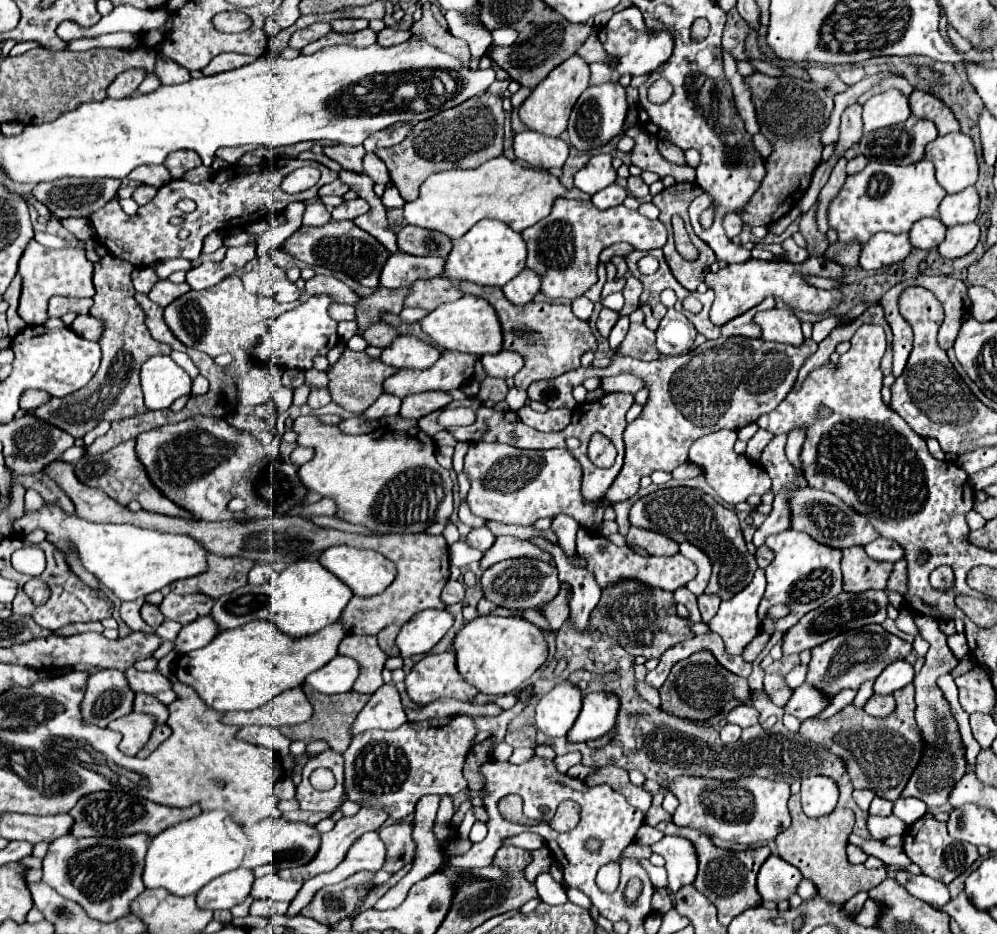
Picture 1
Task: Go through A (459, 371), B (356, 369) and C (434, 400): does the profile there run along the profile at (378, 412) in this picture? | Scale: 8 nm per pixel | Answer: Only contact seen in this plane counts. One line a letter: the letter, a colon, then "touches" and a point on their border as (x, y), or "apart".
A: touches (392, 394)
B: touches (372, 404)
C: touches (400, 405)

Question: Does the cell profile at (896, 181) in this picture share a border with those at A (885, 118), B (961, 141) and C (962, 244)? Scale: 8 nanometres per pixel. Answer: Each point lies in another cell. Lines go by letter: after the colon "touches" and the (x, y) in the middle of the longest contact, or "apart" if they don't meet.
A: apart
B: touches (935, 175)
C: apart

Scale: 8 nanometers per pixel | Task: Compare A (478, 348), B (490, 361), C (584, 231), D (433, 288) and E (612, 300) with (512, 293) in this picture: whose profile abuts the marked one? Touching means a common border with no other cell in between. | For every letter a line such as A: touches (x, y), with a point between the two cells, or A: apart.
A: apart
B: apart
C: touches (537, 274)
D: apart
E: apart

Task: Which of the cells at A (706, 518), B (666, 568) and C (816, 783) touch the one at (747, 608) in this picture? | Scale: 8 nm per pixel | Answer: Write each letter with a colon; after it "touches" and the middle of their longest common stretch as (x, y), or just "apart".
A: touches (741, 590)
B: apart
C: apart

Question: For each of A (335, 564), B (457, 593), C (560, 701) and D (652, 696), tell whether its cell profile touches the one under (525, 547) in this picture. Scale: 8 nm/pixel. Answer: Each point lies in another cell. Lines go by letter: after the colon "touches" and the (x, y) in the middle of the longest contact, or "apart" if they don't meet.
A: apart
B: apart
C: apart
D: apart

